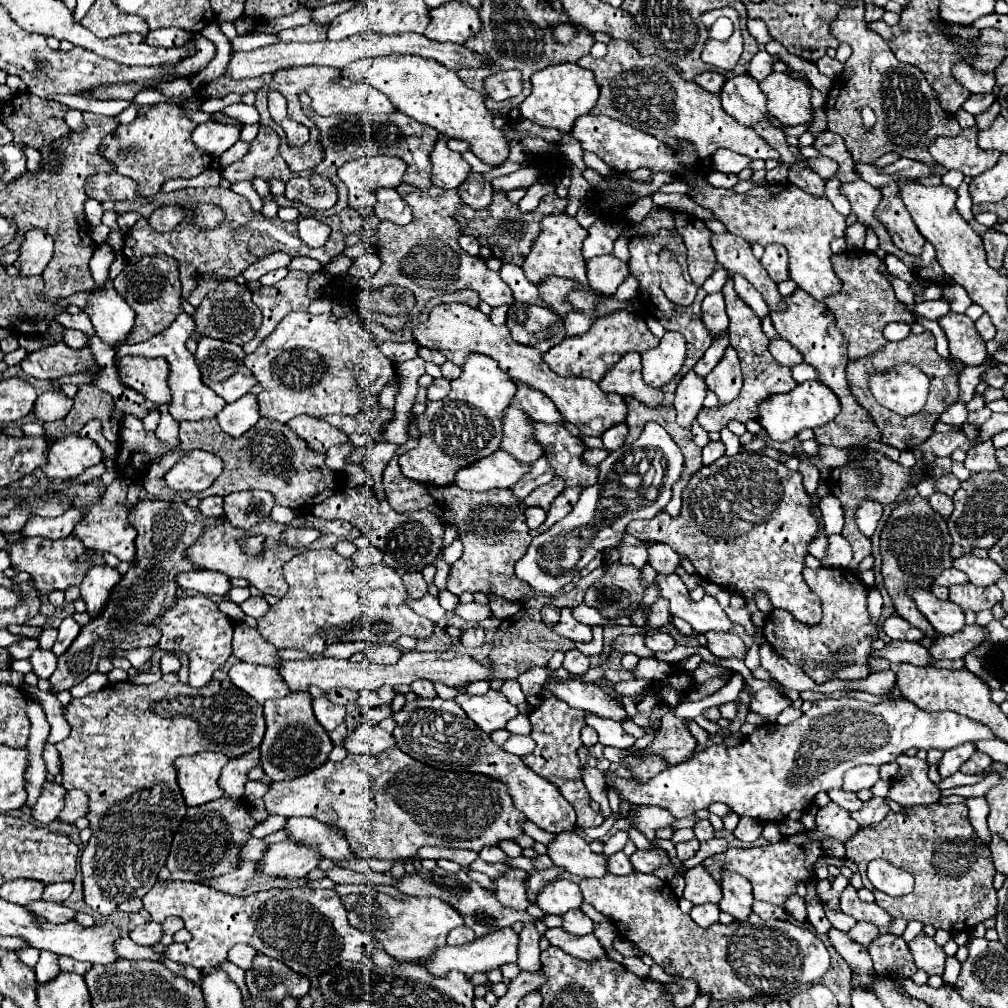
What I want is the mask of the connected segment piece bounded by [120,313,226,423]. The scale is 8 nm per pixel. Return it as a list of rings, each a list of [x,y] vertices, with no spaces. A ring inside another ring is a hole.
[[[180,313],[176,317],[176,321],[164,329],[160,335],[154,335],[152,339],[144,341],[144,343],[136,343],[136,345],[124,345],[120,347],[122,355],[142,355],[142,357],[164,357],[168,361],[168,387],[172,391],[172,403],[170,403],[170,415],[176,421],[202,421],[202,419],[212,419],[216,417],[222,407],[226,405],[224,399],[220,399],[218,395],[214,395],[212,389],[208,389],[202,379],[200,379],[200,371],[198,365],[194,361],[194,355],[186,349],[186,341],[194,331],[194,319],[188,313]]]

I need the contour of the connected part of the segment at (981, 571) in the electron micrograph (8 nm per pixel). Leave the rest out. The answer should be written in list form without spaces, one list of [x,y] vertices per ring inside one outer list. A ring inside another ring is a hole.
[[[966,553],[966,555],[958,557],[958,559],[954,559],[952,565],[954,565],[956,569],[964,571],[964,573],[968,575],[970,583],[982,585],[982,587],[992,585],[992,583],[996,583],[1000,577],[1006,575],[1004,569],[1002,569],[998,563],[994,563],[992,559],[978,559],[978,557],[972,555],[972,553]]]

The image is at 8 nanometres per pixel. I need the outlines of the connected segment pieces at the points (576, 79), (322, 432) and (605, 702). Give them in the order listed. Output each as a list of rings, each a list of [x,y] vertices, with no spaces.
[[[558,63],[548,65],[542,71],[536,71],[530,77],[532,93],[522,101],[520,115],[544,127],[554,127],[560,133],[570,133],[572,123],[580,117],[590,113],[590,109],[598,101],[598,85],[594,81],[592,71],[578,67],[576,63]]]
[[[300,415],[296,419],[290,419],[286,423],[300,439],[304,439],[308,443],[308,447],[316,453],[326,453],[332,445],[342,445],[348,443],[348,437],[344,431],[328,425],[326,421],[318,419],[318,417],[308,417],[308,415]]]
[[[566,679],[566,681],[546,683],[544,689],[550,689],[556,697],[566,701],[570,707],[584,709],[584,711],[594,713],[602,719],[612,719],[616,723],[624,723],[630,719],[630,715],[618,703],[618,699],[614,695],[602,691],[598,685]]]

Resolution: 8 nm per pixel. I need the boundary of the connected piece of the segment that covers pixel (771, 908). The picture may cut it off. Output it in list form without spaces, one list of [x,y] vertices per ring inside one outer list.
[[[754,901],[752,903],[754,913],[764,917],[764,919],[786,919],[786,911],[778,905],[770,905],[770,903],[762,903],[762,901]]]

